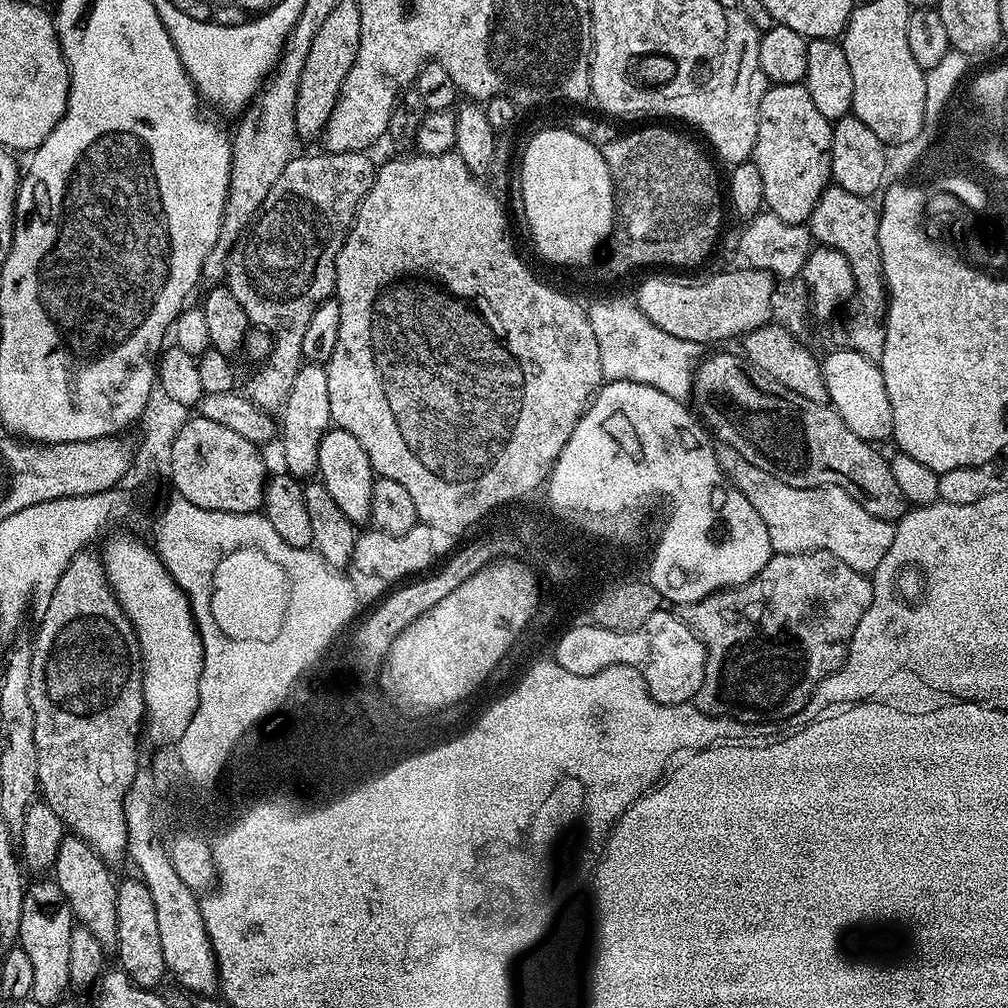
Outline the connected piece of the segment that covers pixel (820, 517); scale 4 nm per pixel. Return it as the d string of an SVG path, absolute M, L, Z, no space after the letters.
M720 442L715 445L718 466L728 476L728 480L758 510L758 518L766 522L766 534L770 534L773 553L809 552L826 550L834 558L842 558L846 566L871 574L882 562L890 542L894 542L895 523L891 520L874 518L863 506L858 506L850 494L841 488L821 486L818 488L795 488L783 484L774 474L758 470L754 462L746 462L738 450Z

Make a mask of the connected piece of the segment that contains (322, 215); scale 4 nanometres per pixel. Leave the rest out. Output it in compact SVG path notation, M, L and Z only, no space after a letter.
M333 152L320 156L293 155L291 162L278 174L278 182L270 186L270 194L262 202L256 219L246 235L228 253L227 287L233 289L255 327L268 331L303 331L314 318L314 310L336 291L336 256L344 245L344 237L352 227L352 219L362 198L370 190L376 168L364 152Z

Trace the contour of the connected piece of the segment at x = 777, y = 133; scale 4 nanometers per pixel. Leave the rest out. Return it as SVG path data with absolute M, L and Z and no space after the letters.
M803 83L772 84L758 106L758 138L751 159L762 174L767 211L782 222L803 225L832 179L832 124L814 106Z

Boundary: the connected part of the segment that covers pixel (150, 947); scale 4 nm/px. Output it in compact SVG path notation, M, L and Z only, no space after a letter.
M139 878L120 880L116 889L116 938L120 948L119 967L140 988L157 987L156 983L166 976L164 959L162 958L162 937L158 935L158 918L154 915L154 898L150 898L150 890Z

